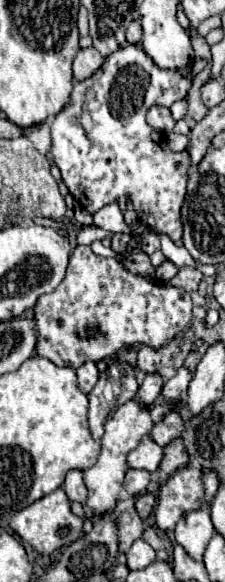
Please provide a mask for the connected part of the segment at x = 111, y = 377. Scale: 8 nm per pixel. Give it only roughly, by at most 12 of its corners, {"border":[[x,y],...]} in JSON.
{"border":[[114,361],[88,393],[96,441],[112,413],[136,397],[136,371]]}

